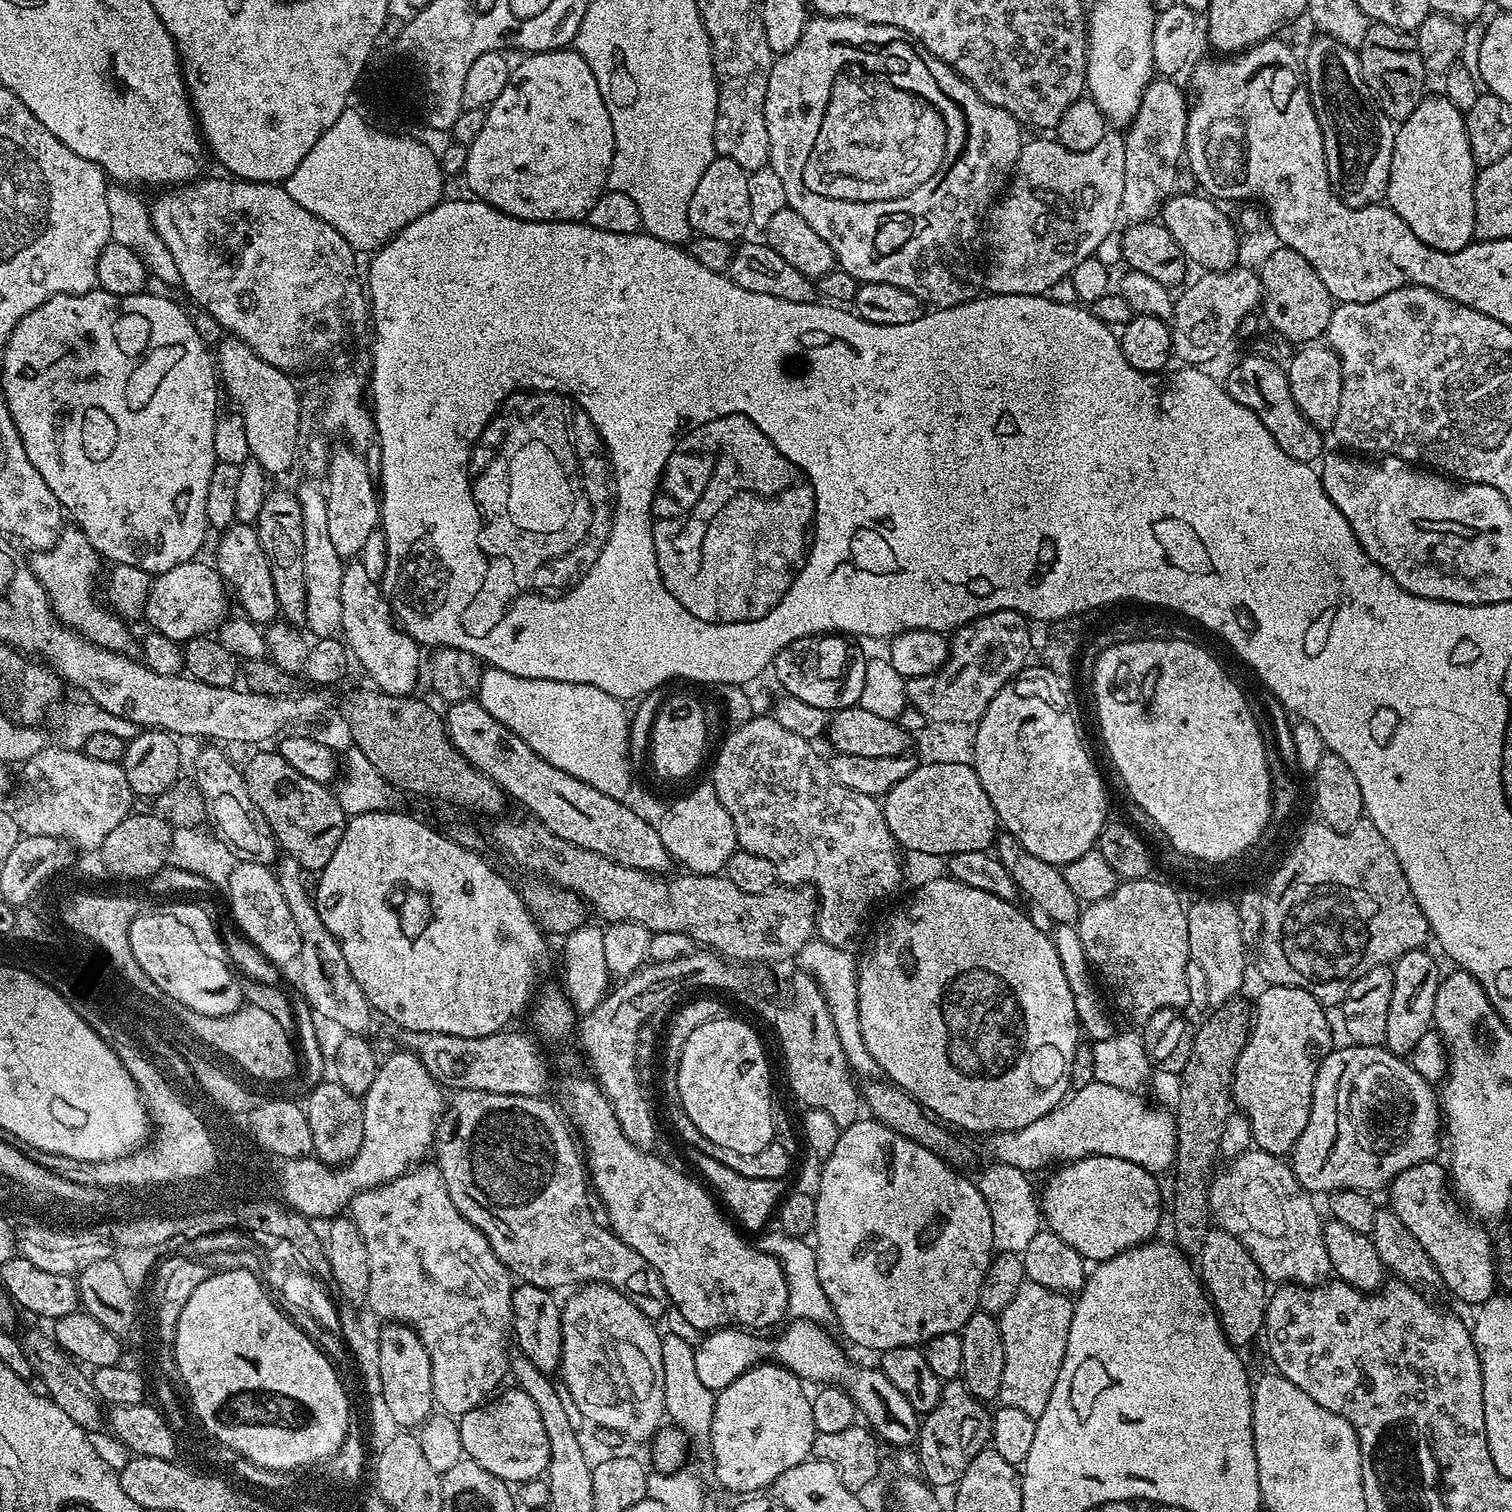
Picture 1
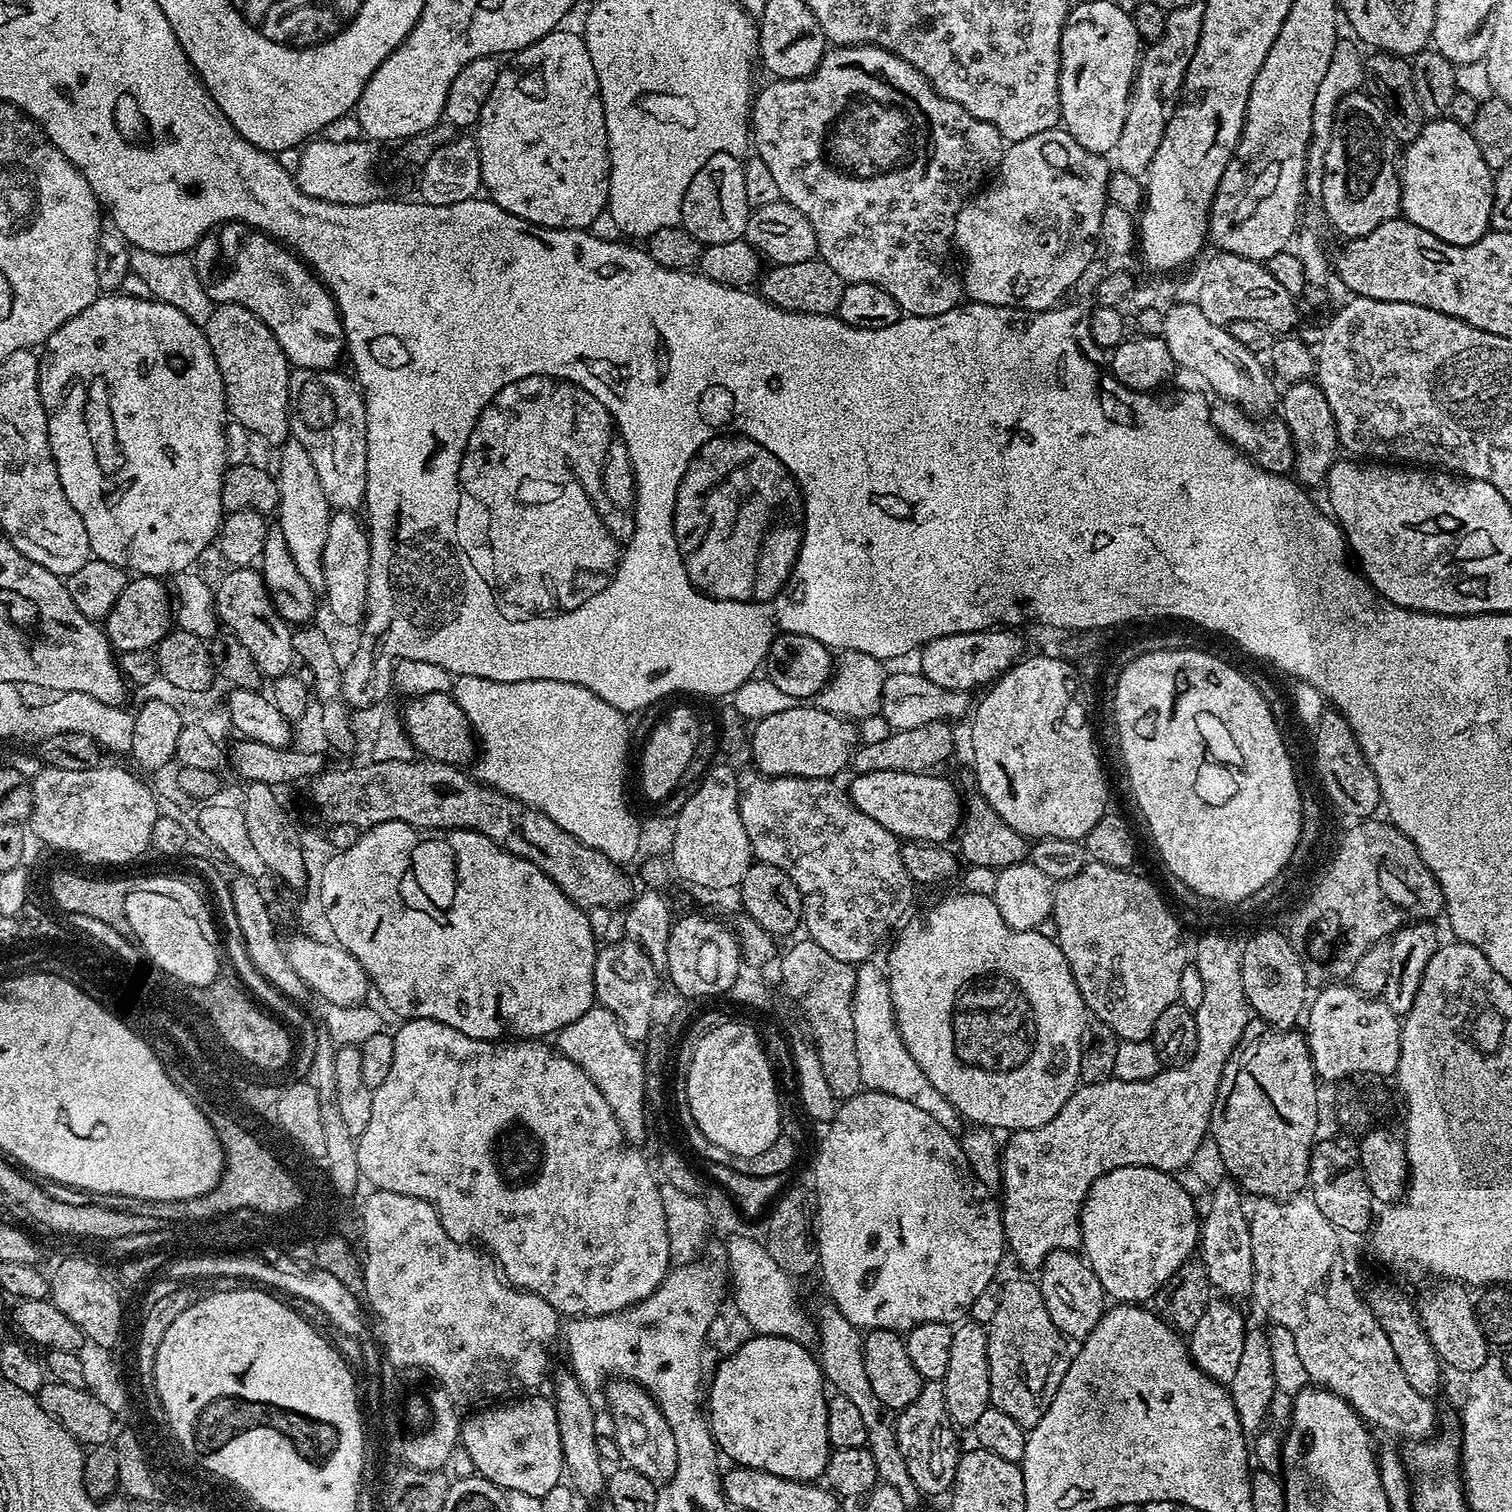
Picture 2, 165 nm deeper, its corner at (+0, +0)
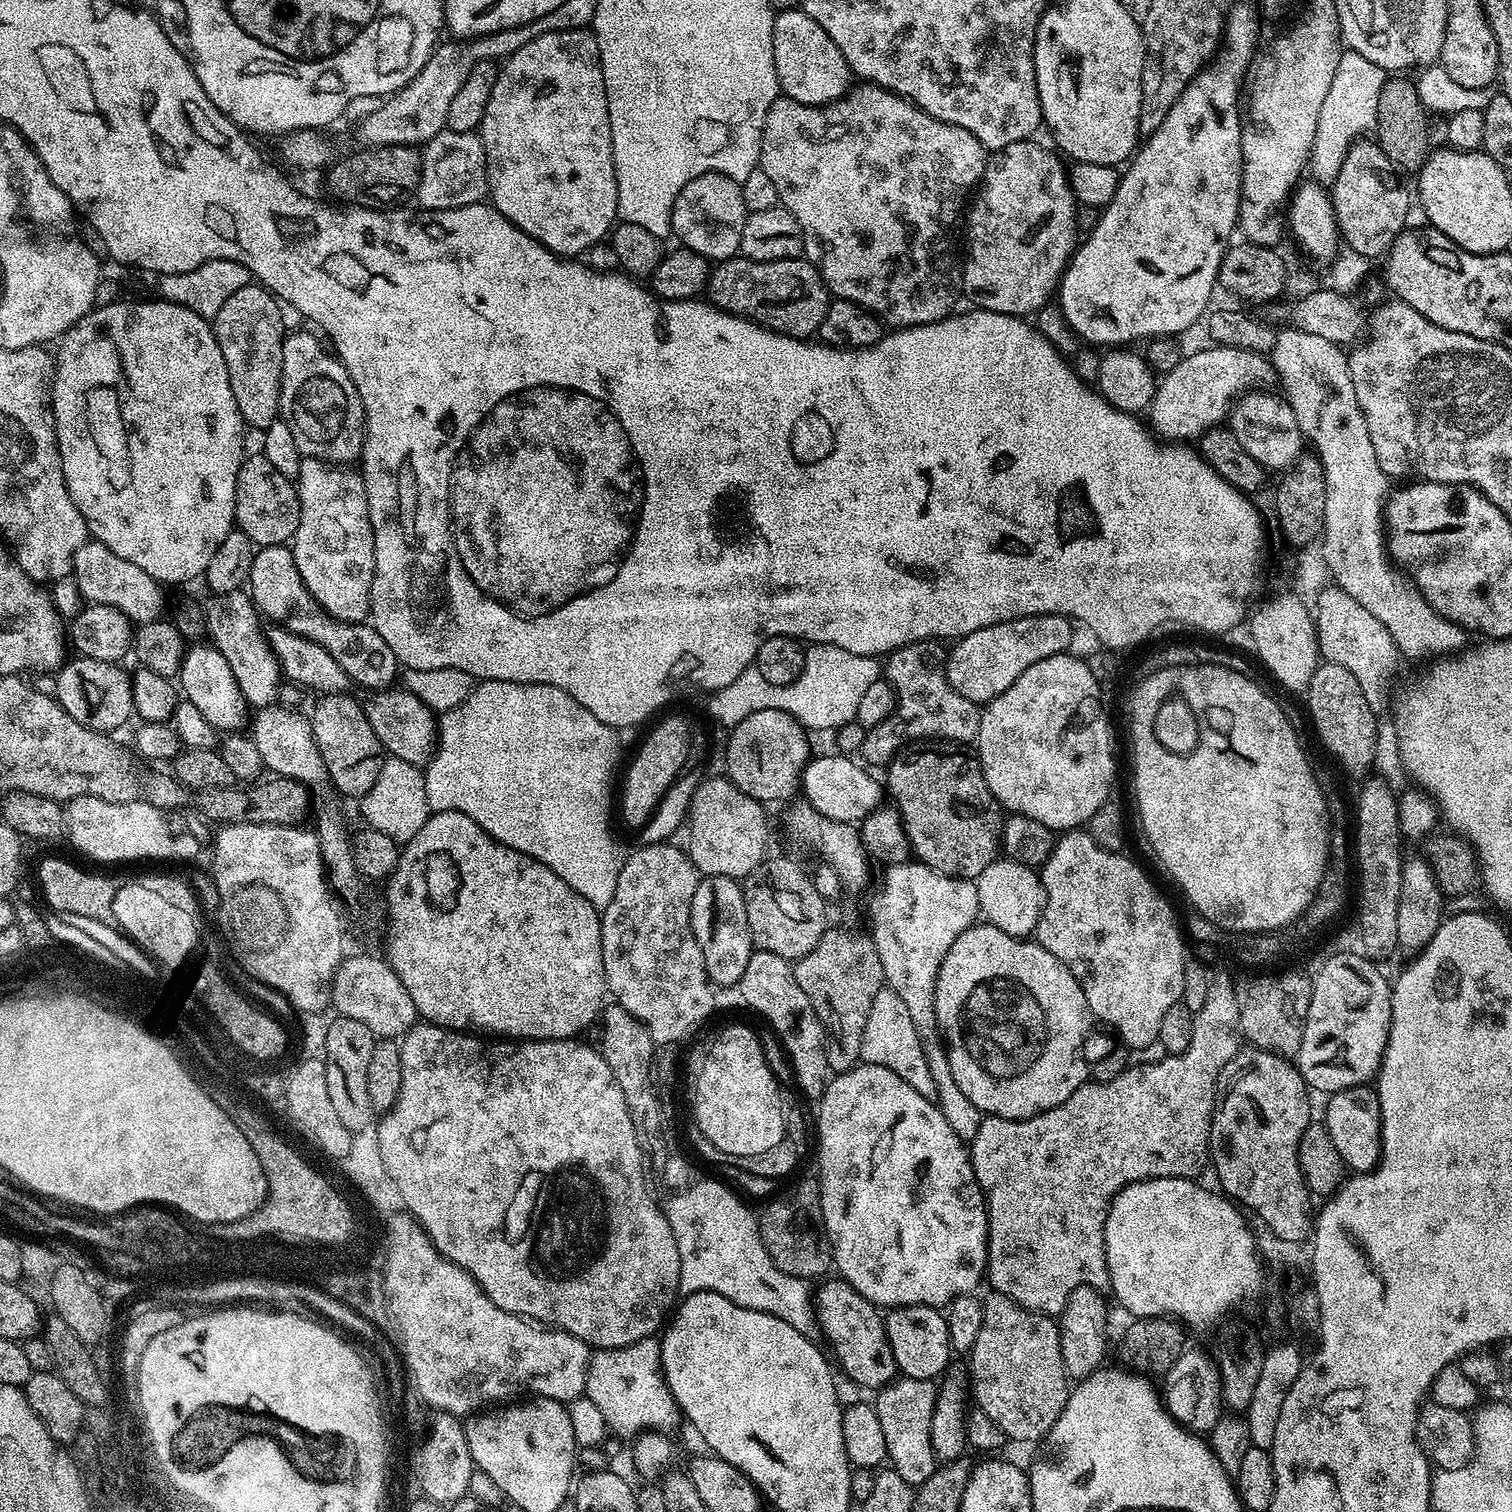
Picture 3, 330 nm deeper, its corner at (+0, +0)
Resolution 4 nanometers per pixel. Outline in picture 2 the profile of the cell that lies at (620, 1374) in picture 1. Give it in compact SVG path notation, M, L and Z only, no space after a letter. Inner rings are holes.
M613 1379L607 1385L608 1408L612 1411L612 1424L616 1445L620 1447L623 1463L629 1468L646 1474L646 1478L663 1482L674 1474L678 1466L678 1446L674 1446L674 1434L670 1434L670 1422L652 1400L652 1396L632 1380Z

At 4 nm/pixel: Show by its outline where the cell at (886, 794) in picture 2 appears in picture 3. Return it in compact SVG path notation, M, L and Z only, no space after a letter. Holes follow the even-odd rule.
M833 754L809 759L800 779L803 799L807 800L818 814L834 822L859 825L870 813L882 804L882 784L875 780L863 763L855 764L851 755Z

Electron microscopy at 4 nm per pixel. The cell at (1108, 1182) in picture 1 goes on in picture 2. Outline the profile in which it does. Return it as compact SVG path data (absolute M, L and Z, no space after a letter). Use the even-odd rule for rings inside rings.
M1141 1164L1134 1166L1126 1166L1118 1170L1110 1170L1106 1174L1102 1174L1090 1186L1088 1193L1084 1198L1084 1204L1080 1207L1080 1248L1082 1255L1088 1264L1094 1270L1094 1274L1098 1274L1098 1282L1102 1282L1105 1293L1109 1297L1113 1296L1113 1301L1121 1304L1139 1304L1143 1305L1145 1302L1151 1301L1152 1297L1156 1295L1157 1290L1165 1284L1169 1278L1178 1270L1178 1266L1189 1263L1188 1256L1197 1251L1200 1243L1200 1226L1202 1223L1201 1217L1198 1215L1198 1208L1196 1212L1197 1201L1186 1190L1182 1190L1182 1186L1176 1181L1175 1175L1160 1172L1156 1168L1144 1168Z

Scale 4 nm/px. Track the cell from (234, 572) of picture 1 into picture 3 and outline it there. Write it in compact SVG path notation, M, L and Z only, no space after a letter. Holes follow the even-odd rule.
M241 590L222 594L221 596L212 596L206 604L206 632L210 637L211 643L230 662L230 670L234 670L234 678L238 682L238 688L242 690L244 700L253 708L265 708L271 704L277 703L280 694L280 685L282 683L282 673L280 671L280 662L276 657L274 650L268 645L268 638L265 629L260 629L261 613L258 611L255 602L247 591Z

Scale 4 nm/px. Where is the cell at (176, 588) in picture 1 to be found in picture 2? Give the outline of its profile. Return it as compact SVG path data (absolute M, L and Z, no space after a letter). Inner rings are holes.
M139 574L127 581L117 604L102 621L104 634L117 653L155 649L173 624L174 604L170 599L169 585L163 579Z

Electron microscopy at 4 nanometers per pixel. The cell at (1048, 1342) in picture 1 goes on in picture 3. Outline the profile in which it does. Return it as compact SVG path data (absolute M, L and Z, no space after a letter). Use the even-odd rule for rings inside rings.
M1000 1292L985 1295L982 1300L984 1317L982 1330L978 1330L978 1342L974 1342L970 1359L972 1359L972 1376L970 1375L970 1396L975 1407L1004 1432L1009 1441L1036 1440L1040 1442L1047 1437L1049 1430L1058 1422L1062 1410L1068 1401L1070 1377L1062 1362L1060 1345L1060 1325L1053 1317L1043 1312L1031 1312L1016 1304Z

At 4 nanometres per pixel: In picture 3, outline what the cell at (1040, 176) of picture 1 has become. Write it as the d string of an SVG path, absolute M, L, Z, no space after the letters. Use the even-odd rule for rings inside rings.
M1027 139L1011 143L997 149L987 159L984 178L977 191L979 194L971 201L966 214L966 254L961 269L961 291L963 297L981 311L1021 318L1035 315L1053 299L1059 289L1061 274L1078 246L1078 202L1068 184L1065 163L1062 164L1063 159L1053 149L1050 151L1036 142Z

